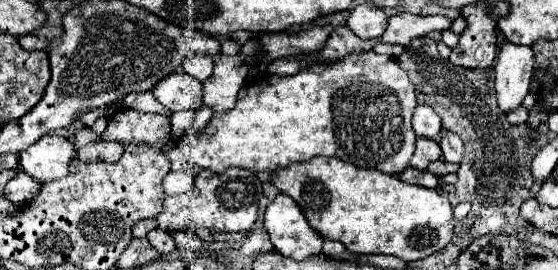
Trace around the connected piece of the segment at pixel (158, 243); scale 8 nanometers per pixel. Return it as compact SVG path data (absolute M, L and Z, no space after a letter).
M156 228L156 230L150 230L150 232L146 234L146 238L148 238L150 246L152 246L154 250L158 250L160 254L168 254L168 252L172 252L172 250L176 248L176 246L174 246L174 240L172 240L172 236L170 236L168 232L160 230L160 228Z

